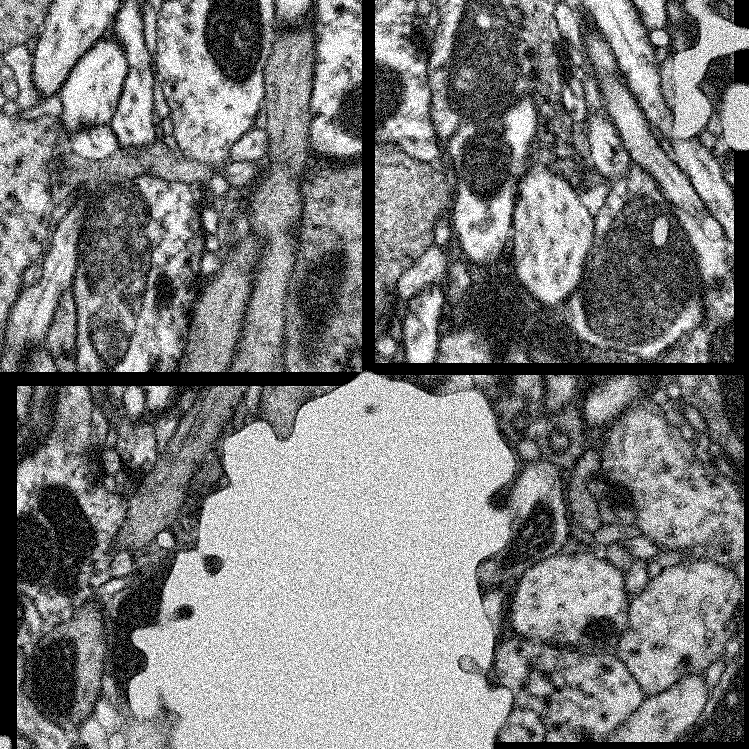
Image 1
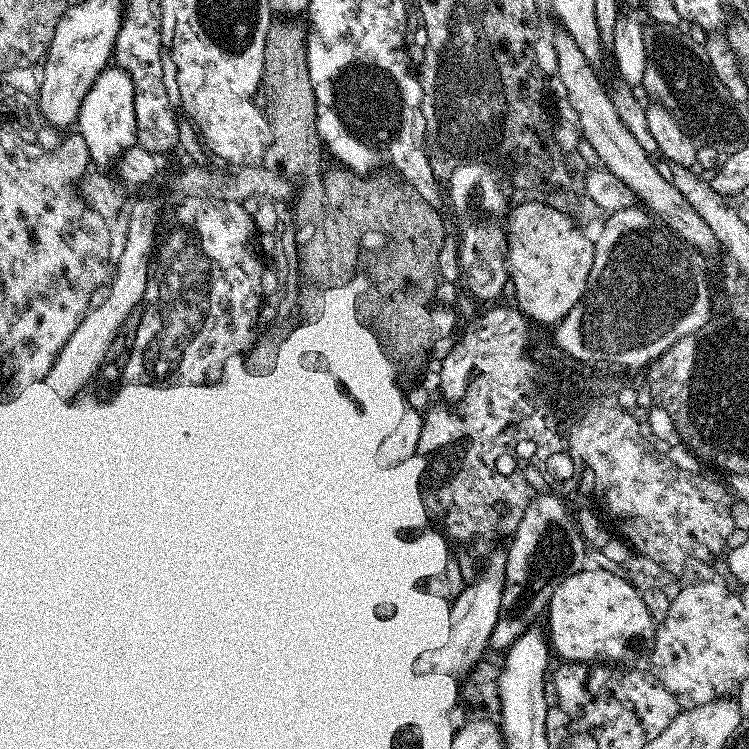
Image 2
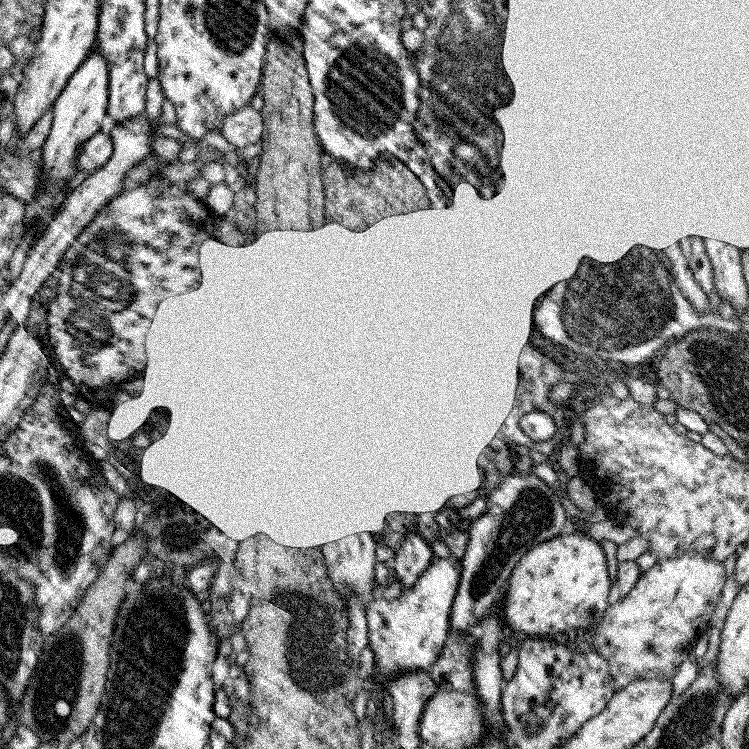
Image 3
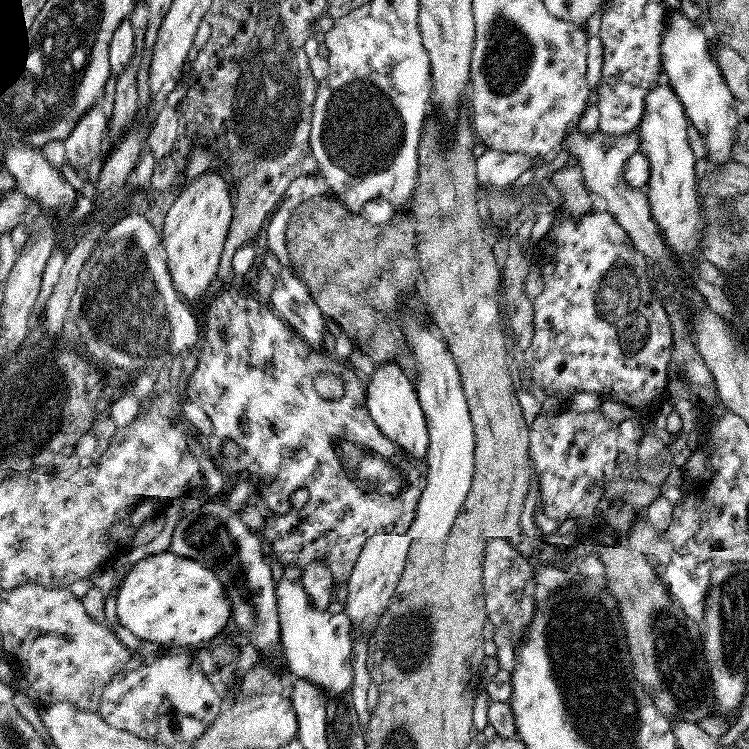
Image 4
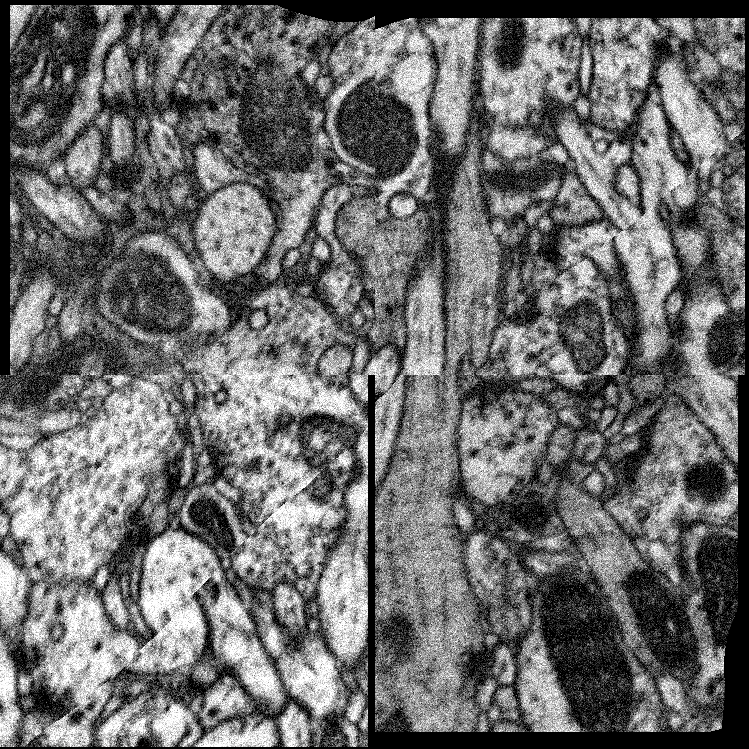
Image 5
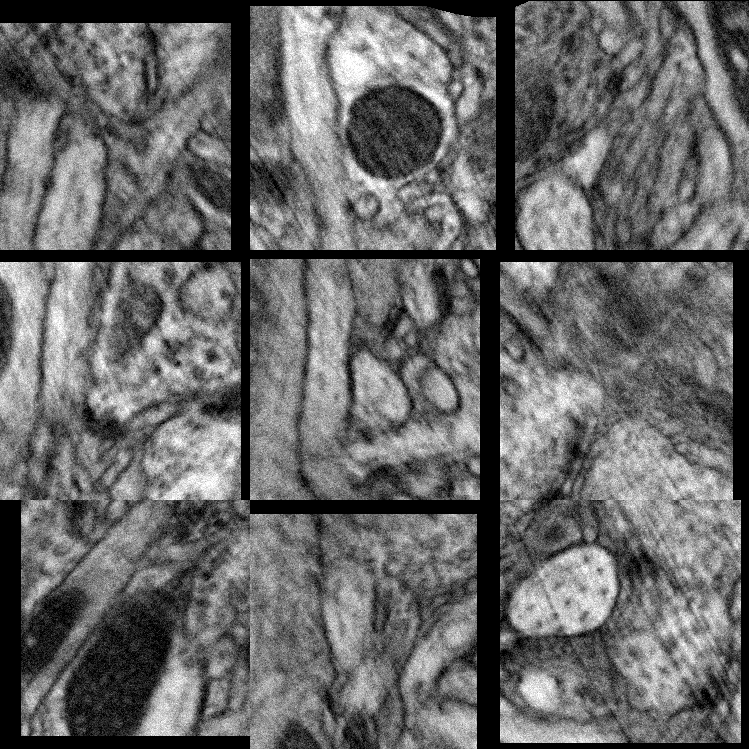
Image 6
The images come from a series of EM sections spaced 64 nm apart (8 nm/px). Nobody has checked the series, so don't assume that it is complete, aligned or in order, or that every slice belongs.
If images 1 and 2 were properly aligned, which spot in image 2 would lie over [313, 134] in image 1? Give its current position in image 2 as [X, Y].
[315, 117]

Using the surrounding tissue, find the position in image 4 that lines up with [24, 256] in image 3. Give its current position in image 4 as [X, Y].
[688, 253]

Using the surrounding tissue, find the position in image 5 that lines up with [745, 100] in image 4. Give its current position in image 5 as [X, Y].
[731, 111]

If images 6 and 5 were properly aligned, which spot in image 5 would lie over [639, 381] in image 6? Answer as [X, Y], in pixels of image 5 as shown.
[134, 349]

